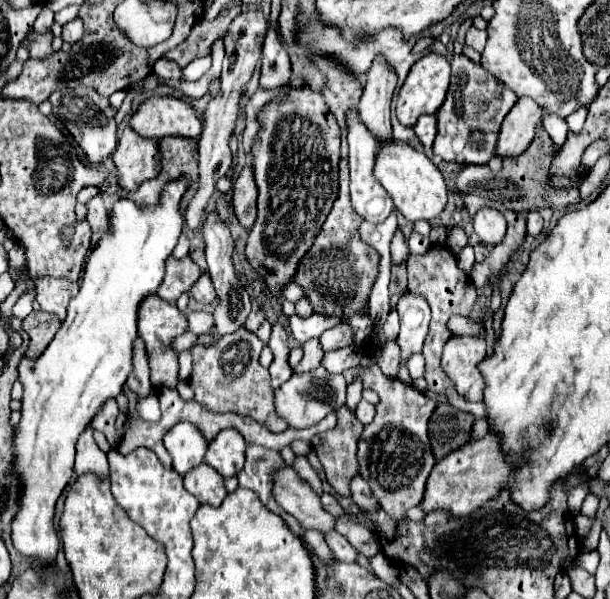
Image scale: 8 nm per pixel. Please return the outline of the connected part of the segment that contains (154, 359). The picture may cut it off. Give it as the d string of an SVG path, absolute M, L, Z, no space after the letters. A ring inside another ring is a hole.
M148 295L138 307L138 335L146 341L150 355L150 373L154 387L176 387L178 385L178 361L176 353L170 349L170 341L186 331L186 315L178 311L172 303L166 303L158 295Z

